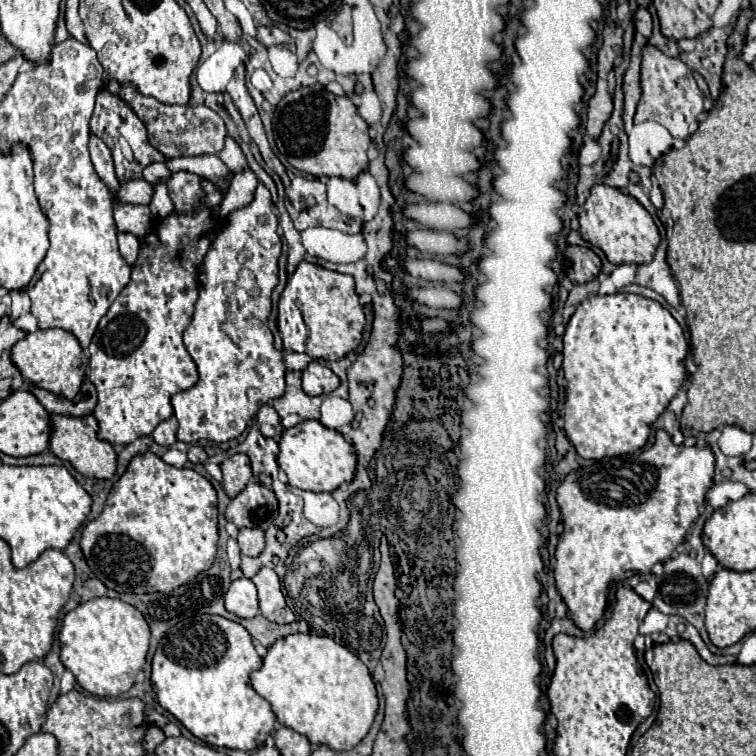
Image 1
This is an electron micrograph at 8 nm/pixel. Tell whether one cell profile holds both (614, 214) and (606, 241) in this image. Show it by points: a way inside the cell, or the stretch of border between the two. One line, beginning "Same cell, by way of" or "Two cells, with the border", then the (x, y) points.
Same cell, by way of (601, 238)

